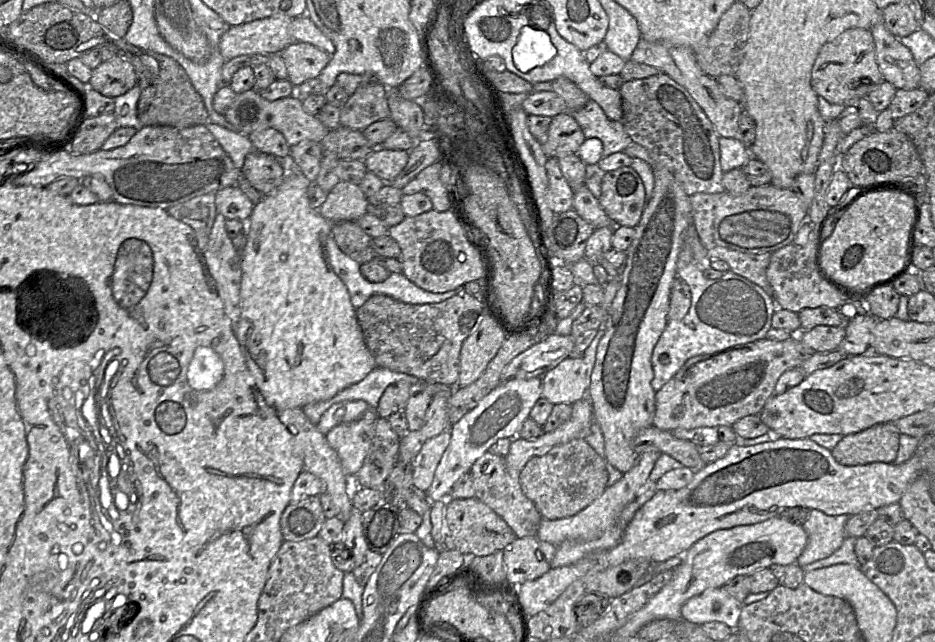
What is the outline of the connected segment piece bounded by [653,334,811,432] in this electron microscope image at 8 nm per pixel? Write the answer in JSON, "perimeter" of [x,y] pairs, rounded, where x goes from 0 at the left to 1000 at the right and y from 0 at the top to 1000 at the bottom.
{"perimeter":[[[853,520],[840,530],[814,528],[788,537],[767,551],[752,551],[736,559],[728,575],[702,611],[698,664],[710,671],[739,670],[749,665],[783,664],[790,653],[812,645],[819,626],[829,615],[834,586],[842,576],[856,572],[864,553]]]}

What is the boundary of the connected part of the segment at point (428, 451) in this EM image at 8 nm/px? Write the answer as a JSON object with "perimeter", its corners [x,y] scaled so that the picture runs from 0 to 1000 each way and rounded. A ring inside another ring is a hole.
{"perimeter":[[[481,668],[457,685],[441,720],[442,759],[456,766],[482,684]]]}

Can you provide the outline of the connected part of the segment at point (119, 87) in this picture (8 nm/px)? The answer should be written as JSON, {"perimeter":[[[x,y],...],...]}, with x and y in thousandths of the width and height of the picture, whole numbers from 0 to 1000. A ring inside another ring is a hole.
{"perimeter":[[[124,86],[99,107],[93,132],[111,150],[124,153],[145,131],[147,117],[141,98]]]}

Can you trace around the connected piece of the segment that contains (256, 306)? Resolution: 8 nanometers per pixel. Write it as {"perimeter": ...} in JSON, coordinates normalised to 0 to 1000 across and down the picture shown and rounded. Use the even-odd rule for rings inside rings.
{"perimeter":[[[305,269],[302,287],[293,301],[282,304],[282,307],[272,319],[266,341],[262,346],[264,375],[258,394],[258,491],[251,508],[251,519],[259,540],[263,570],[272,587],[274,601],[281,615],[284,628],[294,639],[324,636],[330,628],[351,623],[367,606],[388,592],[403,572],[399,553],[390,536],[388,517],[381,494],[381,481],[375,472],[372,450],[367,438],[359,428],[351,407],[349,374],[354,364],[355,347],[348,341],[339,326],[335,326],[332,321],[328,307],[328,293],[330,288],[332,285],[324,273]]]}

